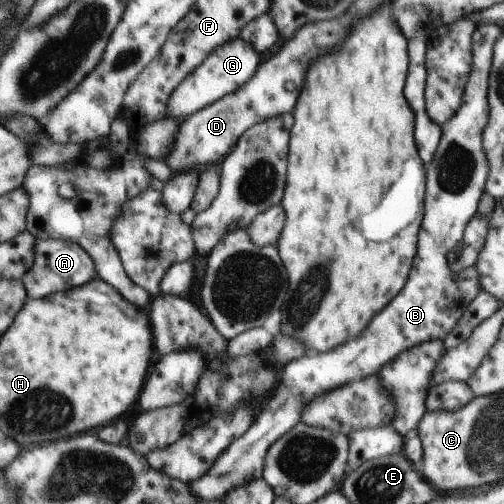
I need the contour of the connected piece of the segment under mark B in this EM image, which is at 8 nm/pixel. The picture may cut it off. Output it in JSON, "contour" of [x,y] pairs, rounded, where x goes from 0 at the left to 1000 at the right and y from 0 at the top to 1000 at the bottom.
{"contour":[[[984,46],[942,52],[935,83],[937,139],[921,175],[917,206],[901,232],[893,234],[893,242],[881,242],[885,250],[875,248],[869,294],[857,321],[843,333],[841,417],[829,462],[829,504],[821,512],[806,567],[754,623],[738,631],[730,651],[710,671],[694,671],[679,687],[651,698],[621,698],[599,706],[556,732],[556,762],[506,819],[504,841],[452,885],[452,893],[429,913],[421,933],[413,933],[397,952],[385,956],[401,988],[433,992],[468,960],[484,964],[492,960],[492,952],[520,948],[524,905],[536,883],[595,839],[599,813],[623,790],[690,758],[748,742],[760,724],[817,687],[853,675],[879,677],[917,631],[933,599],[956,579],[956,567],[948,563],[905,563],[907,546],[889,524],[889,508],[913,492],[925,446],[944,425],[952,393],[962,381],[970,329],[956,294],[956,266],[972,226],[966,188],[970,143],[978,95],[992,63],[994,54]]]}

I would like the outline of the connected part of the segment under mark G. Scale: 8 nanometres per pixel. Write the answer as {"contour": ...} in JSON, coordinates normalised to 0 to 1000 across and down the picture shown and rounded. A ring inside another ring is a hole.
{"contour":[[[476,73],[444,83],[345,179],[345,187],[337,190],[333,232],[371,232],[401,218],[409,208],[419,208],[440,192],[470,183],[478,171],[496,161],[496,155],[502,155],[504,143],[512,143],[508,139],[512,127],[516,127],[516,111],[496,95],[496,87],[476,79]]]}

